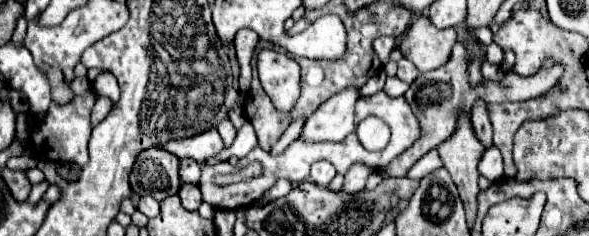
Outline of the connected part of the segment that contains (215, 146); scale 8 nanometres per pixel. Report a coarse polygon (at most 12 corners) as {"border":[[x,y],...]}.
{"border":[[216,128],[172,140],[164,150],[204,162],[224,150]]}

